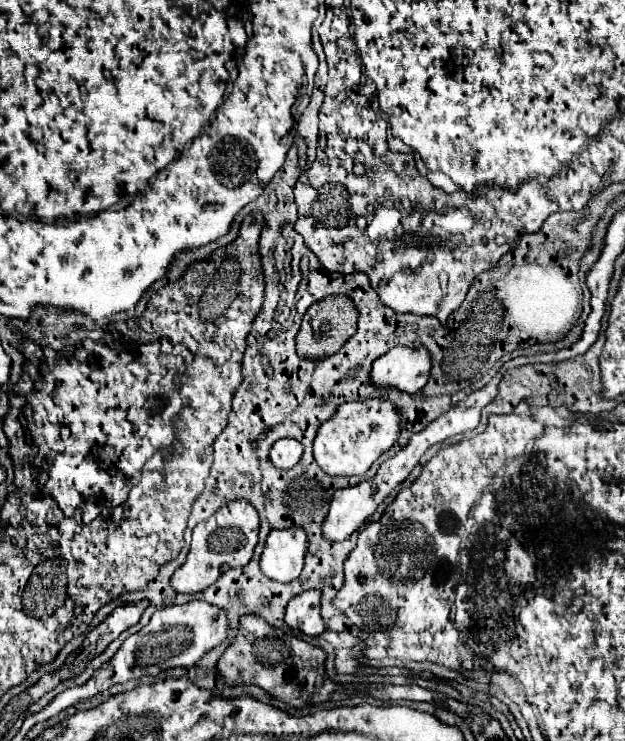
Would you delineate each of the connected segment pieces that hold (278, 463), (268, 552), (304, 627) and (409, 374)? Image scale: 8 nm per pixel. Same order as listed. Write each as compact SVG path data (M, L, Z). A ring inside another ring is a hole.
M284 438L284 440L278 440L272 450L270 450L270 460L276 468L280 470L288 470L292 466L298 464L298 460L302 458L302 444L298 440L292 440L292 438Z
M290 526L284 530L272 530L260 558L260 568L276 582L292 582L304 568L306 552L308 534L304 528Z
M306 590L290 600L286 606L286 624L292 630L300 630L308 636L320 636L326 630L326 624L320 614L320 598L322 592Z
M398 346L380 356L372 366L376 386L396 386L408 394L420 392L430 378L428 348Z

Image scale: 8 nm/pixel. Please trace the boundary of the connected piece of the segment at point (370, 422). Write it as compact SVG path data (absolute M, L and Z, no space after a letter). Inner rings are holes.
M366 398L358 402L346 402L326 420L314 438L314 458L318 466L330 476L354 476L366 474L368 468L390 450L400 434L400 414L398 406L388 398Z

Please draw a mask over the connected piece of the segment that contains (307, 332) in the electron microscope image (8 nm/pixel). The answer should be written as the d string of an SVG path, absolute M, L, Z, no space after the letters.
M346 294L328 296L328 298L314 302L306 310L306 314L302 318L302 328L296 336L298 354L304 358L312 358L312 360L336 354L346 344L346 340L356 332L356 322L358 322L358 310L354 308L354 302Z

